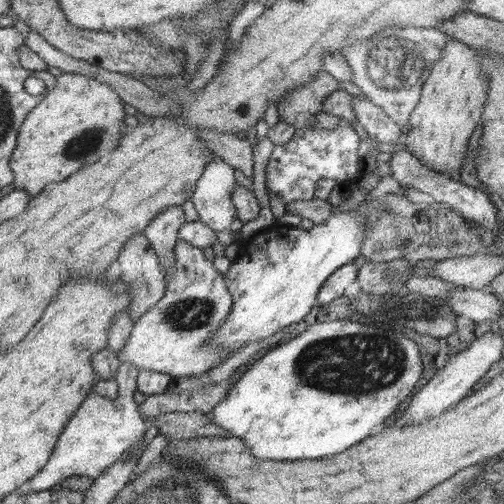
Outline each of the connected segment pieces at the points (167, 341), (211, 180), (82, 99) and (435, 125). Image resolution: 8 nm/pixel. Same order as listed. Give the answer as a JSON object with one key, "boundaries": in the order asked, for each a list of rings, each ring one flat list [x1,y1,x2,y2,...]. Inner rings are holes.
{"boundaries":[[[178,239,173,246,173,253,176,262,165,270,166,294,156,306,152,306,148,312,136,320,130,331,130,340,126,342,126,346,118,352,117,356,121,364,128,362,140,371,150,370,169,374,175,379,181,376,205,377,208,370,228,359,228,354,232,355,230,349,214,349,208,347,206,342,210,340,209,336,226,322,228,314,232,312,233,297,227,290,224,276,216,270,213,262,206,258,201,248]],[[216,155,204,167,191,200,198,212,199,220,215,231,230,231,230,224,237,218,231,203,235,189,235,168]],[[62,72,56,85,21,124,16,148,9,158,14,190,27,190,33,197,47,184,62,182,84,166,96,162,118,146,120,124,124,122,122,98,110,86,80,74],[102,138,102,140,96,140]],[[453,37,443,46,441,59,433,64,421,90,420,102,410,115,410,130,404,136,404,143,421,163,440,173,457,174,467,156,468,142,474,128,481,122,482,111,487,102,488,74,481,69,478,51]]]}

